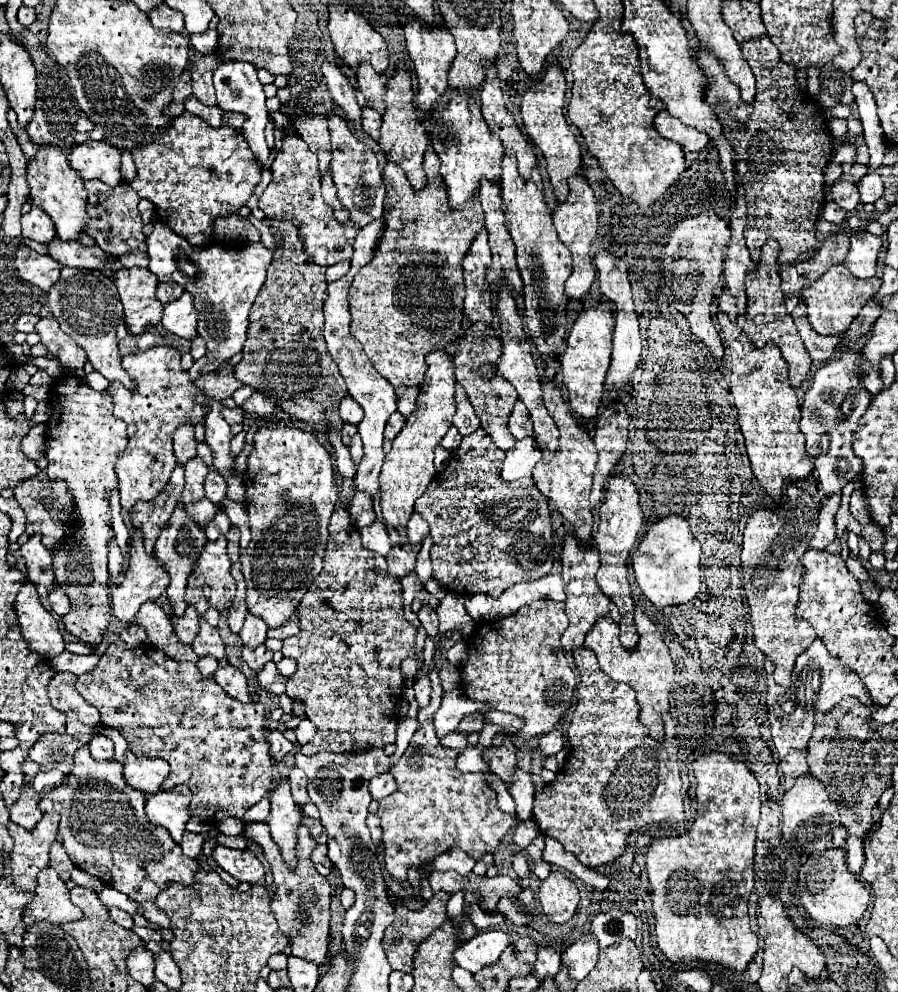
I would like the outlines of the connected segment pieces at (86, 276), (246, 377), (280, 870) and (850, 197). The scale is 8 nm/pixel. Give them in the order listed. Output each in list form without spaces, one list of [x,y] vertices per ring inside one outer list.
[[[63,267],[59,281],[49,289],[49,307],[59,321],[61,329],[87,351],[89,363],[109,381],[119,381],[125,387],[133,387],[127,371],[121,367],[121,355],[117,349],[115,329],[123,321],[123,305],[117,297],[113,279],[105,277],[97,269]]]
[[[271,221],[271,225],[281,231],[283,241],[277,243],[267,281],[259,289],[249,313],[249,337],[243,359],[235,365],[235,377],[313,429],[323,433],[331,429],[341,431],[339,401],[347,395],[347,387],[323,339],[323,303],[327,299],[325,267],[315,265],[307,257],[295,225],[287,221]]]
[[[253,821],[253,823],[245,823],[245,831],[243,831],[245,839],[249,843],[255,843],[263,849],[269,865],[271,865],[271,873],[273,873],[273,881],[275,881],[275,895],[271,901],[271,909],[273,915],[279,923],[279,931],[289,939],[289,947],[291,953],[297,957],[303,957],[307,961],[313,961],[317,965],[325,965],[329,963],[329,919],[331,919],[331,885],[327,881],[327,877],[319,875],[319,871],[315,869],[315,863],[311,861],[311,853],[315,849],[315,841],[311,839],[307,827],[299,827],[297,829],[297,847],[295,847],[295,857],[297,857],[297,867],[291,869],[283,855],[279,845],[273,841],[271,833],[269,833],[269,825],[265,821]]]
[[[851,181],[833,183],[831,195],[833,195],[833,201],[845,211],[855,211],[857,205],[859,205],[859,187]]]

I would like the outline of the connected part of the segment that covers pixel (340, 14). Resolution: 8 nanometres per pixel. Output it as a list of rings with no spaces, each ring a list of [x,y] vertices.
[[[333,4],[329,9],[329,35],[335,47],[337,57],[341,57],[343,65],[357,69],[361,63],[369,63],[377,73],[385,73],[385,69],[389,67],[389,53],[387,53],[387,43],[385,39],[367,23],[367,19],[359,13],[355,13],[355,9],[346,5]]]

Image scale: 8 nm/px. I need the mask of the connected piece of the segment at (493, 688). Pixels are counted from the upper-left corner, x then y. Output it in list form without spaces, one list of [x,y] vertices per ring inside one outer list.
[[[537,599],[537,601],[521,607],[517,613],[513,613],[509,617],[497,617],[497,619],[489,621],[487,631],[485,631],[489,637],[471,637],[471,659],[467,659],[467,663],[459,669],[461,691],[471,701],[481,701],[497,711],[513,713],[519,719],[523,719],[523,727],[515,733],[515,739],[519,739],[519,741],[553,731],[559,725],[561,717],[571,707],[577,679],[565,657],[561,643],[559,643],[567,625],[569,625],[569,621],[565,615],[565,605],[561,601]]]

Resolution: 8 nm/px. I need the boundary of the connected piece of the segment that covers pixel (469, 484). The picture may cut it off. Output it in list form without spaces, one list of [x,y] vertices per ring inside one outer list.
[[[483,429],[463,437],[461,445],[451,451],[451,459],[445,471],[437,473],[427,491],[415,501],[415,511],[427,517],[431,525],[431,561],[433,577],[453,593],[463,597],[475,593],[487,593],[497,599],[505,589],[519,581],[535,581],[551,571],[555,559],[555,545],[551,537],[549,505],[543,493],[529,479],[529,487],[519,487],[519,483],[507,483],[499,477],[499,469],[505,461],[505,451],[501,451]]]

